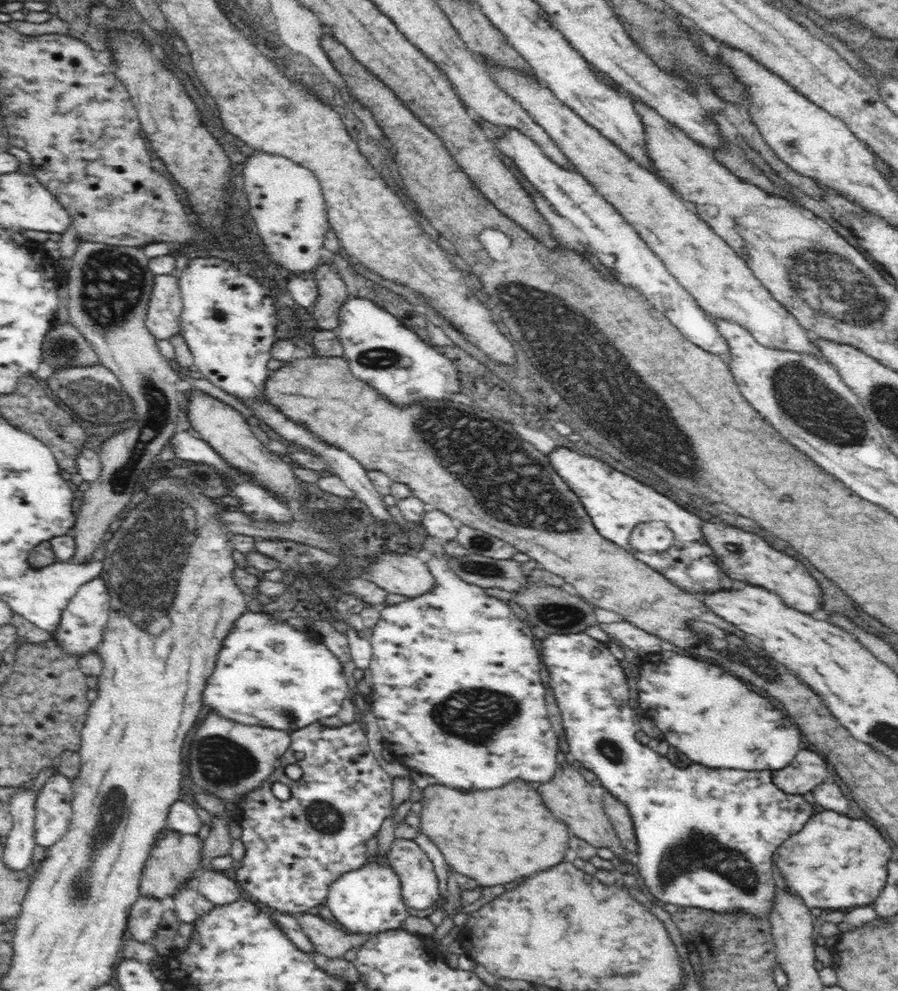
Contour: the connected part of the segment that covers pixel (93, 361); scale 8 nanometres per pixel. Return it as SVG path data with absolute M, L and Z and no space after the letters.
M66 322L54 324L54 332L50 332L50 344L46 344L46 364L56 372L66 366L96 366L102 362L78 328L74 328L72 322Z

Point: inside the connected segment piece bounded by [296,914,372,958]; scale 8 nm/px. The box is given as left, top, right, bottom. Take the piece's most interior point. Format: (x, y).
(330, 941)

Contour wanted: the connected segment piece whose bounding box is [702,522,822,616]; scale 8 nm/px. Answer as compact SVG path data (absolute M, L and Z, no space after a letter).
M702 524L702 532L710 548L714 550L714 556L718 560L718 566L732 578L746 584L758 584L760 588L770 588L770 592L778 594L784 604L806 612L812 616L812 612L818 612L822 608L822 588L814 578L808 576L806 568L796 562L794 558L784 556L782 552L776 552L770 548L762 538L756 534L748 534L738 528L730 528L726 524Z

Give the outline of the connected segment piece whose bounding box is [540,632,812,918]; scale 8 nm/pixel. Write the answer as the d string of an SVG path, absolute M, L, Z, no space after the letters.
M586 632L546 634L546 638L540 640L540 658L542 658L544 668L548 670L548 686L552 690L554 700L556 700L556 706L560 710L560 718L562 718L562 726L564 726L564 732L566 732L566 740L570 744L572 758L578 760L584 768L592 770L598 776L598 780L602 782L602 788L608 790L616 800L620 800L620 804L624 804L630 812L630 818L632 818L632 824L634 824L634 834L636 834L636 840L638 840L638 852L632 856L632 860L638 864L638 870L640 870L640 876L642 876L642 882L644 882L644 894L650 896L650 898L658 898L664 904L674 904L678 908L700 908L700 910L716 910L716 912L744 910L748 914L768 918L768 914L774 908L774 900L776 900L776 878L772 878L772 860L770 860L772 852L784 842L784 838L802 830L806 820L812 816L812 806L802 796L792 796L792 794L780 792L770 782L770 772L710 770L710 768L704 768L700 764L694 764L688 770L682 770L682 768L668 764L666 758L660 758L650 748L644 748L636 740L636 730L640 730L640 726L636 726L634 710L630 708L630 704L626 704L626 700L630 696L626 666L620 666L620 660L616 660L612 656L612 652L608 650L608 646L604 642L594 640Z

